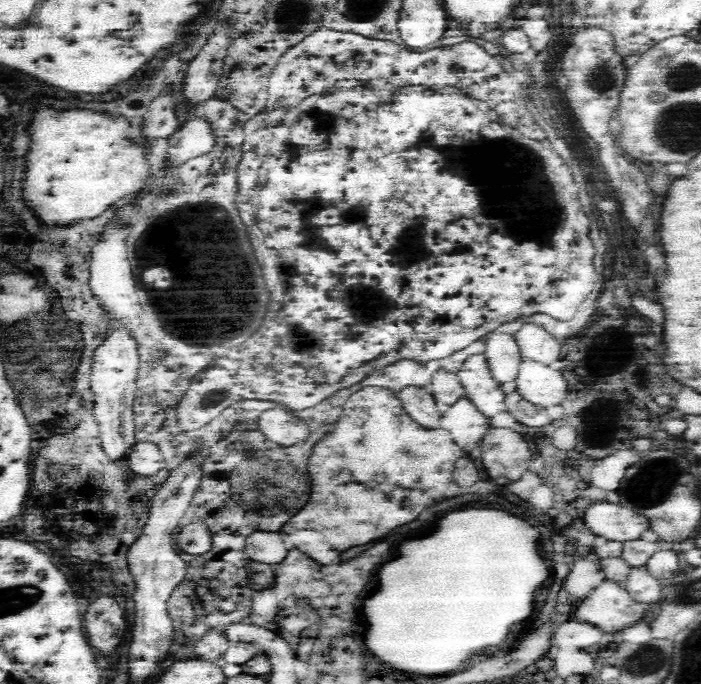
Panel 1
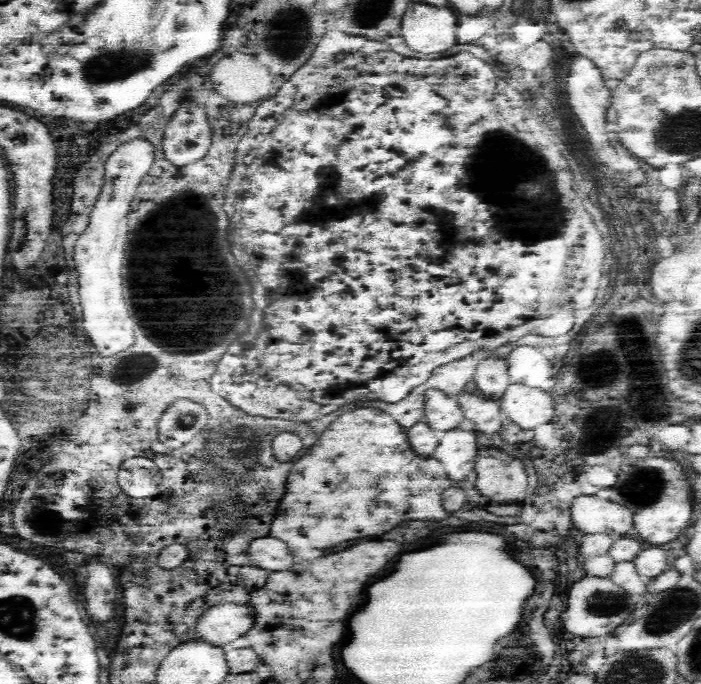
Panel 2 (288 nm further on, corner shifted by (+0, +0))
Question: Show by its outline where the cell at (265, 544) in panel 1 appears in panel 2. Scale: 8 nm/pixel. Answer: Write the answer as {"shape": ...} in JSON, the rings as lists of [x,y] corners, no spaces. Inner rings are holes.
{"shape":[[[256,538],[250,544],[248,558],[254,566],[272,572],[280,572],[292,566],[292,556],[288,546],[276,538]]]}

